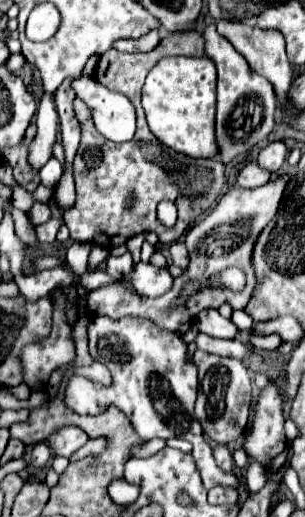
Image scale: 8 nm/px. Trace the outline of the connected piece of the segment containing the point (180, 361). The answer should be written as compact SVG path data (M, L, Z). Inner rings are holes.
M97 315L89 321L89 353L95 361L105 363L113 375L113 385L111 387L95 387L99 389L99 393L95 395L97 399L65 399L65 405L69 409L73 409L79 415L99 415L105 409L109 409L111 405L115 405L117 409L121 409L125 413L125 417L131 421L137 437L141 441L149 441L153 437L161 437L161 439L169 439L169 437L179 437L185 439L193 445L193 459L197 465L197 471L201 475L201 481L205 485L205 489L211 489L215 485L237 485L237 479L233 473L223 473L219 471L219 467L215 465L213 459L213 449L207 443L203 429L199 425L199 421L195 421L195 413L193 413L193 405L195 405L195 397L197 397L197 365L193 361L189 361L189 349L187 345L171 331L161 329L155 321L143 319L143 317L121 317L121 319L109 319L103 315Z

